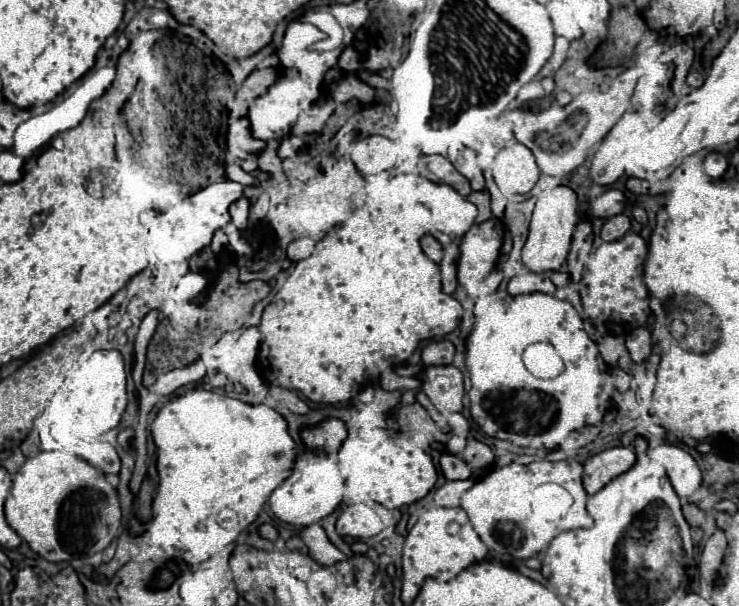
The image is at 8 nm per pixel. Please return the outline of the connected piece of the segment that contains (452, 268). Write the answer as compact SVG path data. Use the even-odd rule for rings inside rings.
M451 243L445 247L445 257L441 261L441 277L443 277L443 291L447 295L453 295L453 291L457 289L457 259L459 259L459 251L457 245Z

